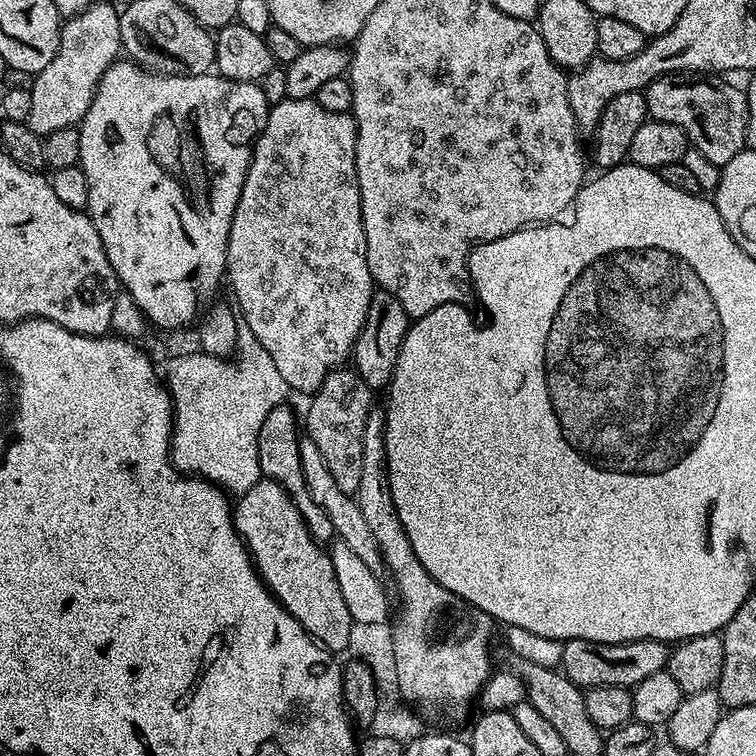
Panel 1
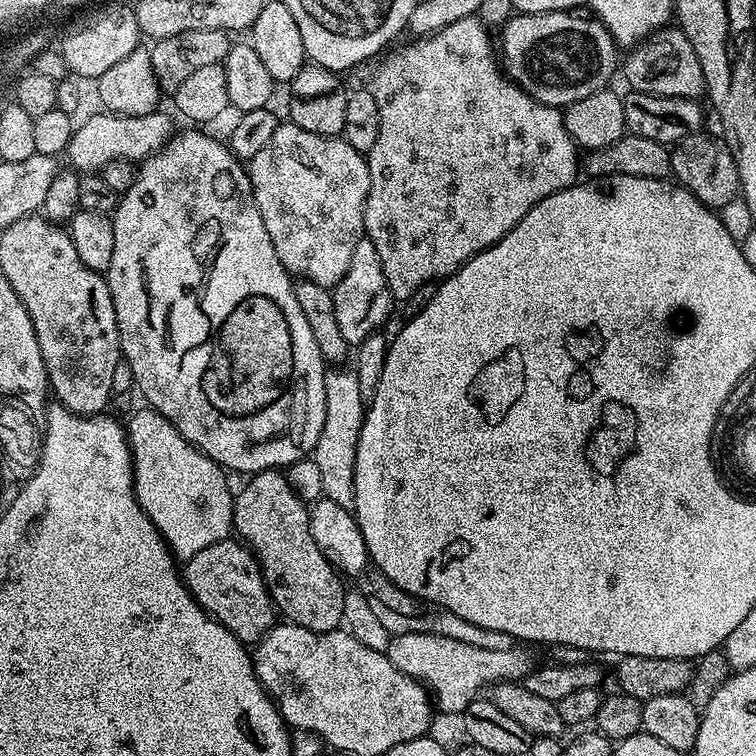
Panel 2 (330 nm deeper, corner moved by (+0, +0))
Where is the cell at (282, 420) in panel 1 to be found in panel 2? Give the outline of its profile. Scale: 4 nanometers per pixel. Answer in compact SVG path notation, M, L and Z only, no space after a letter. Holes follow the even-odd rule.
M280 470L257 472L241 492L235 493L232 502L232 527L235 535L252 549L264 575L264 585L272 596L277 613L287 623L297 624L311 632L335 632L341 627L345 581L335 565L328 560L325 552L314 542L310 532L309 505L300 500L290 486L285 473Z

